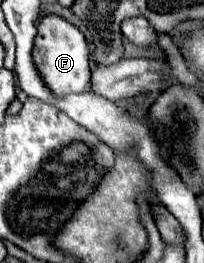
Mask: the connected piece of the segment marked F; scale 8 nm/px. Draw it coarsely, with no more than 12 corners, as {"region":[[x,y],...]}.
{"region":[[44,16],[34,64],[56,94],[84,92],[92,80],[84,34]]}

